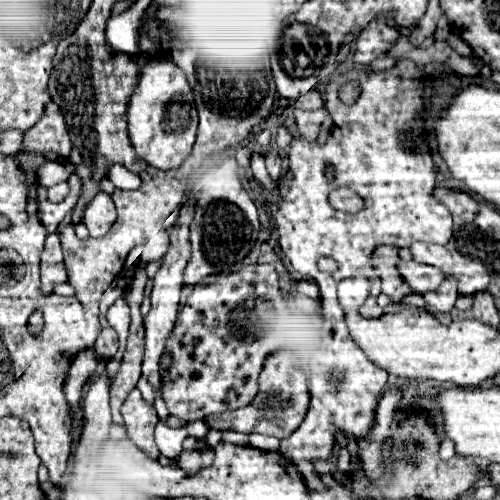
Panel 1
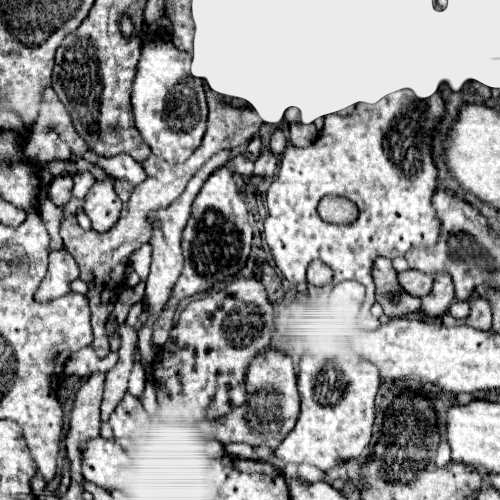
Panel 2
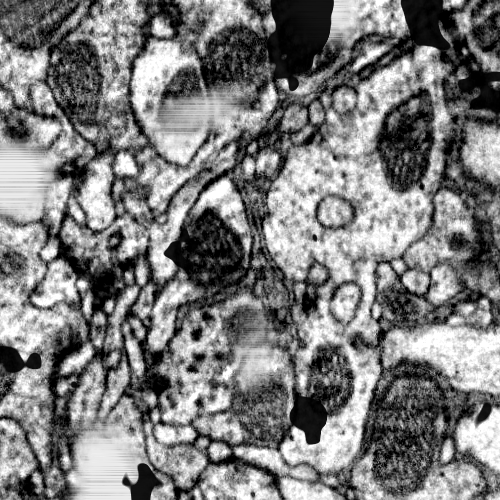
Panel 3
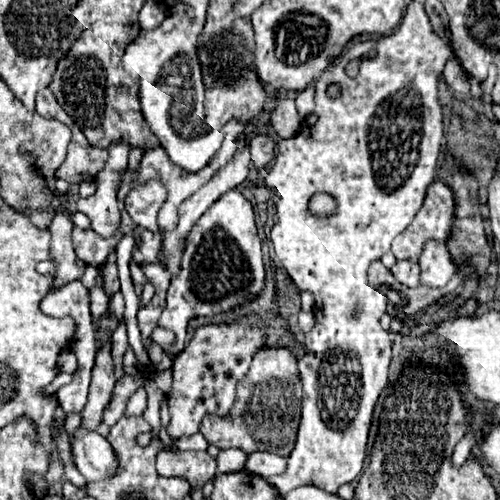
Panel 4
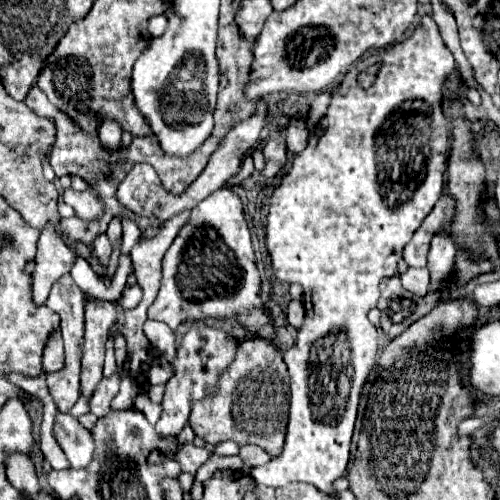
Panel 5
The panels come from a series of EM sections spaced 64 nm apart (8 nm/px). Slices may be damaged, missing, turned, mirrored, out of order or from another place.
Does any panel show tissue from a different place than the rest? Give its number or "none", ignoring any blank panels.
none

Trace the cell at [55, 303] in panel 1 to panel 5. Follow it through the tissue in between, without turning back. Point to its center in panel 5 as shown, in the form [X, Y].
[0, 310]

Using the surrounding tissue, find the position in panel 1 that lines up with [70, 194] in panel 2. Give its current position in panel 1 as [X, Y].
[63, 201]

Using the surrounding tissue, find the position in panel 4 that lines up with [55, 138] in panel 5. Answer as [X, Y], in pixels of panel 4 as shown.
[65, 146]

